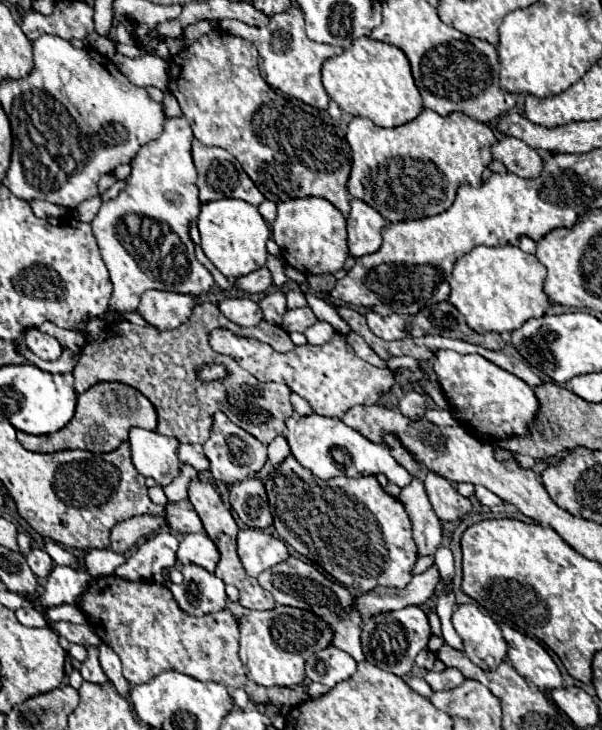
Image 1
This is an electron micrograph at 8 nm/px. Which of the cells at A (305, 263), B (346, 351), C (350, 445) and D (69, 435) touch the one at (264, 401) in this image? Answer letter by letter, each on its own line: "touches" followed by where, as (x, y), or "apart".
A: apart
B: touches (237, 361)
C: touches (285, 422)
D: touches (133, 388)

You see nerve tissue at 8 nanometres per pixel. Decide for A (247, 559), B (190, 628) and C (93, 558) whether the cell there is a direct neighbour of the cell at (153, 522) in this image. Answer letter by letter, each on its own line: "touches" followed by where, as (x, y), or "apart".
A: apart
B: apart
C: touches (117, 551)

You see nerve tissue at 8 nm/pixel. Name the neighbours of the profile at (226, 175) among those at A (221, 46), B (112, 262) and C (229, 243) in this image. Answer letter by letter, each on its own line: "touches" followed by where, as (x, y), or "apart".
A: touches (237, 160)
B: touches (196, 172)
C: touches (232, 198)

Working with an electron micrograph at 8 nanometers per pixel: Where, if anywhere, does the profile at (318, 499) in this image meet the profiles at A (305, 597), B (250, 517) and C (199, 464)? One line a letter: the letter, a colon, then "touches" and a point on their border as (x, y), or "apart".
A: touches (333, 578)
B: touches (268, 500)
C: apart

